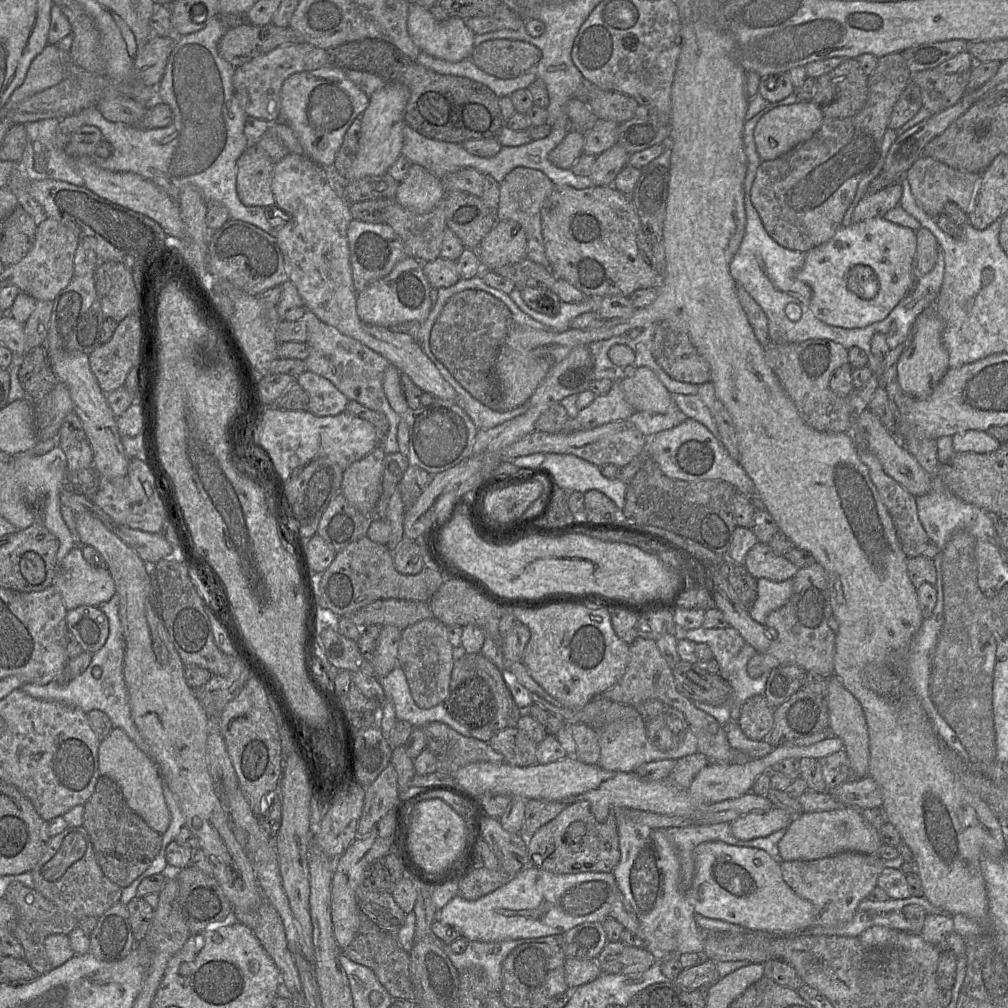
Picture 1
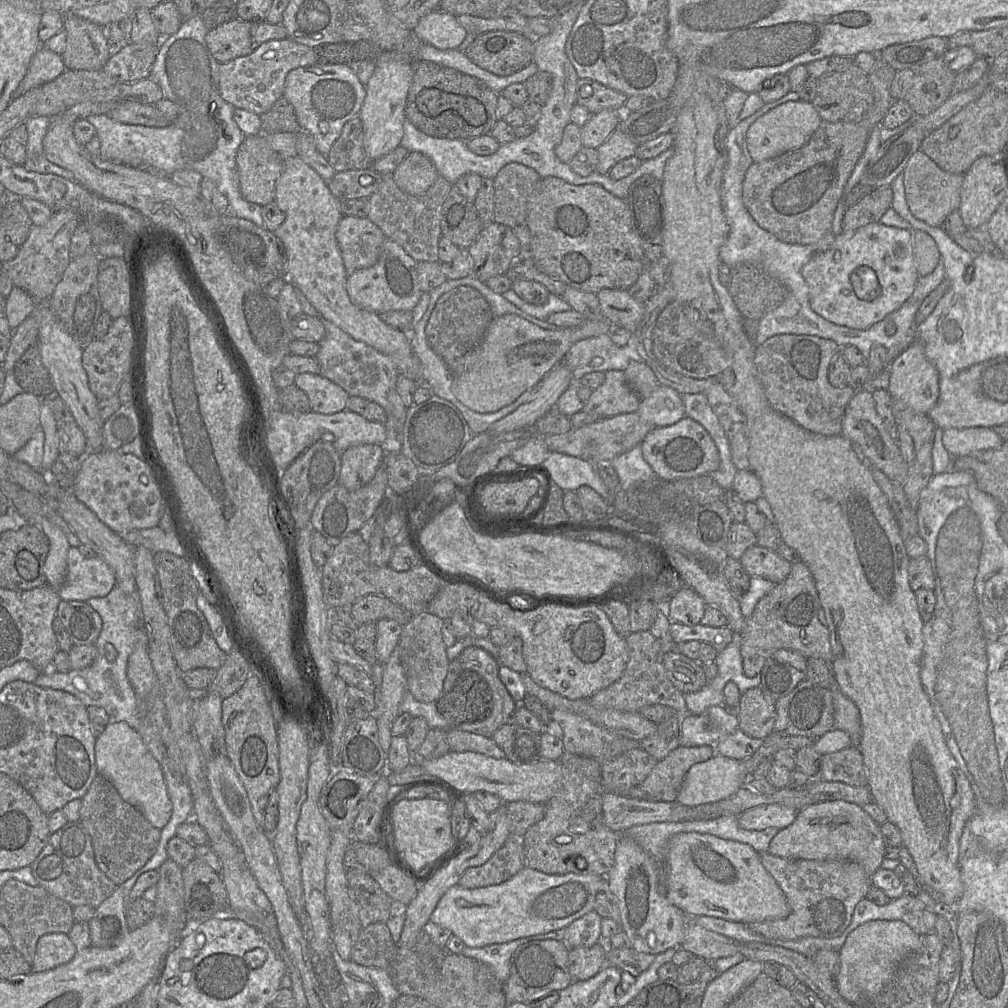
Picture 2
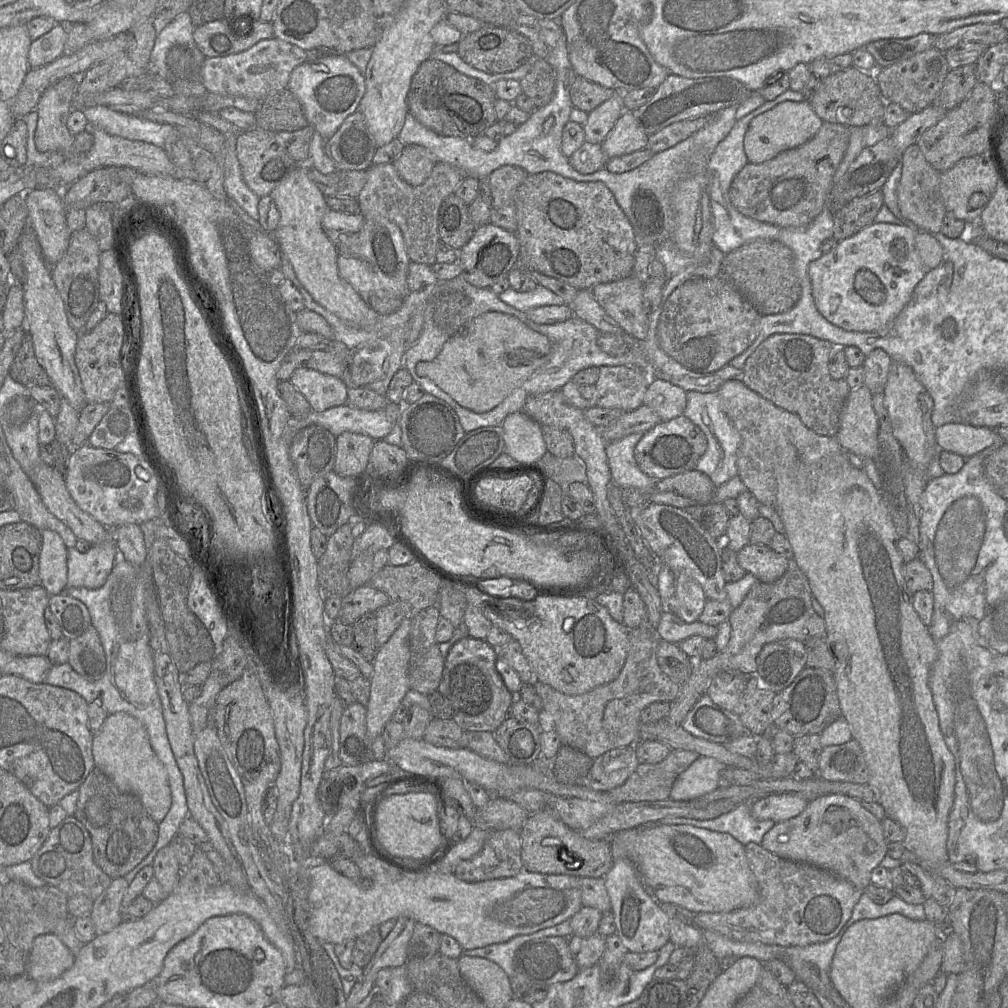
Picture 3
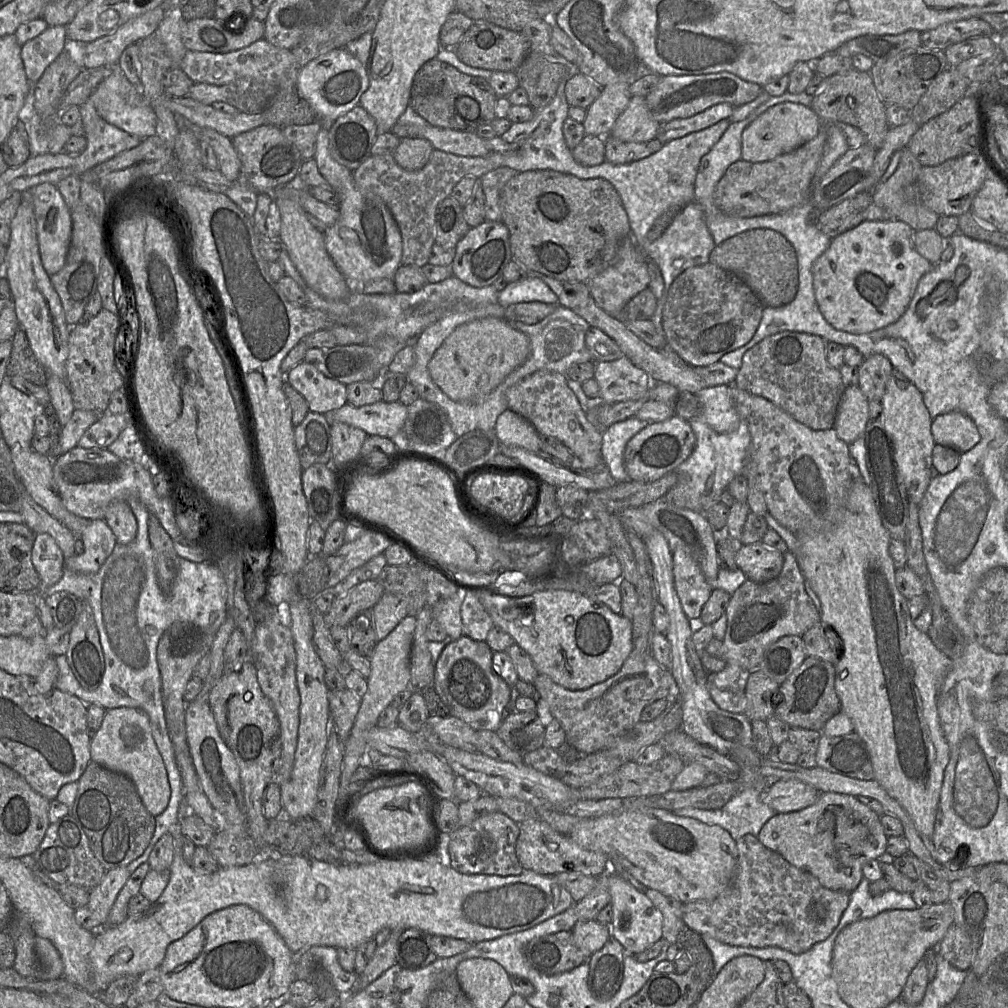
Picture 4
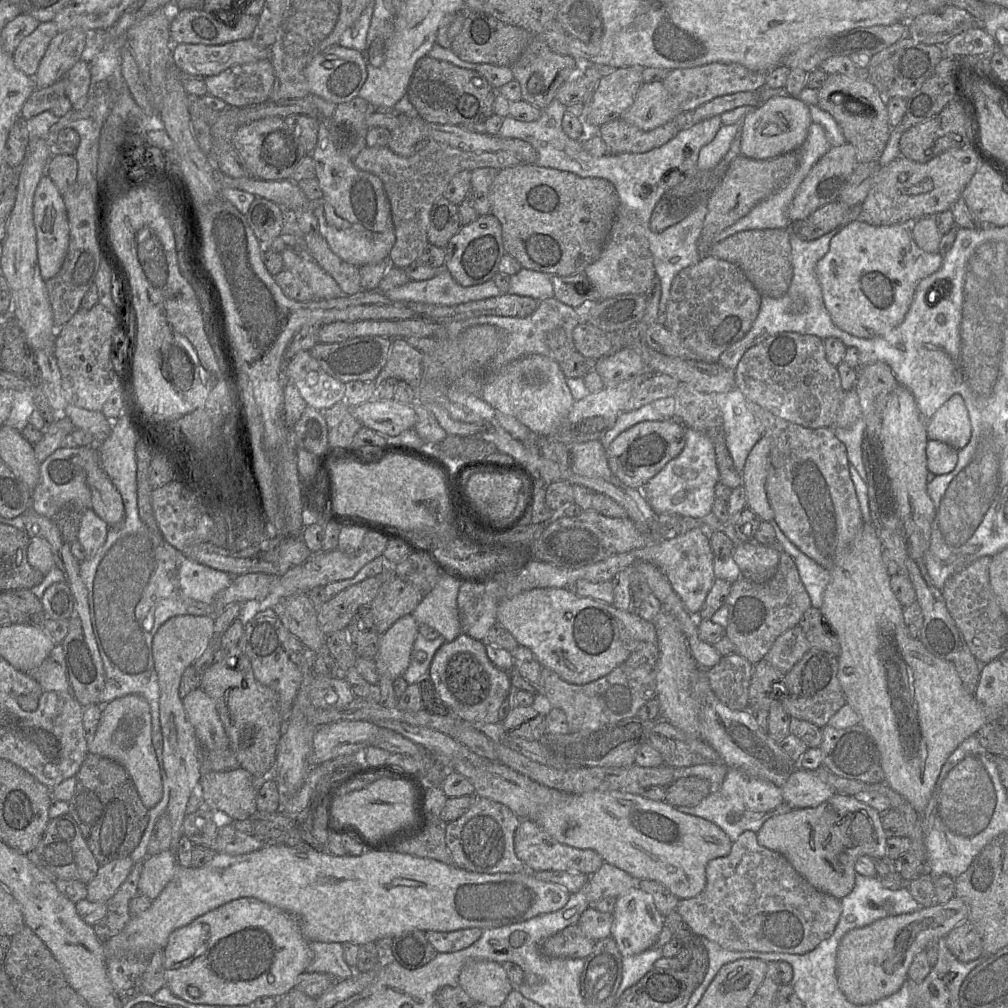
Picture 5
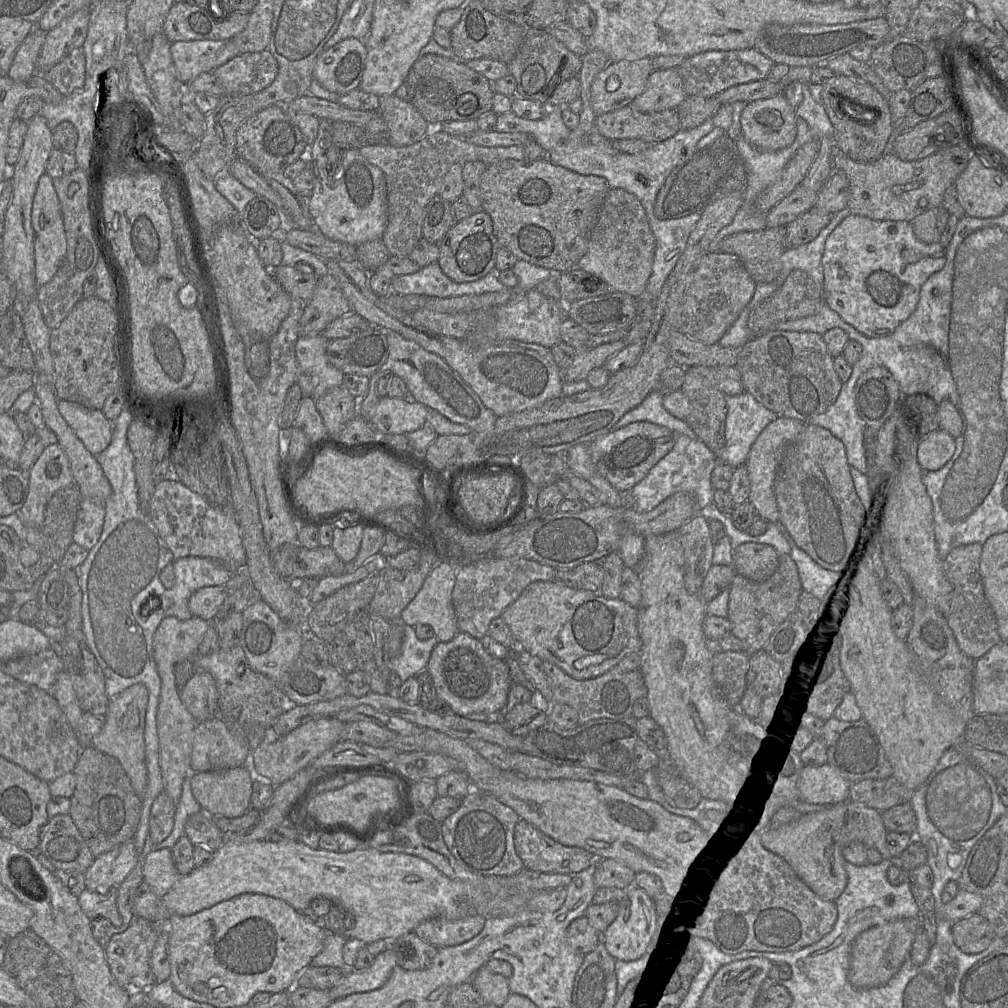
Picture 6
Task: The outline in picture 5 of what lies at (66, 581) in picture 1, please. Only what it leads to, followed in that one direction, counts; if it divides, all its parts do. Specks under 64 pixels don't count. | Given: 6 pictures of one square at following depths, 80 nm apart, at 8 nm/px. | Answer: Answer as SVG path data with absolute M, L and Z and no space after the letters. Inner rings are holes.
M90 507L82 511L77 541L83 546L85 560L92 559L105 543L109 526Z

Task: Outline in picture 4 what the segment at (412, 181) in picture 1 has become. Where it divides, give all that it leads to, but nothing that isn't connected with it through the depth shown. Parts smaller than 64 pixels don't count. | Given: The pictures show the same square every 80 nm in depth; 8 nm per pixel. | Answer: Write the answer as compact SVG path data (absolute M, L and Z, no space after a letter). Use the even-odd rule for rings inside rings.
M402 138L393 152L396 163L408 171L422 169L433 151L430 141L423 138Z

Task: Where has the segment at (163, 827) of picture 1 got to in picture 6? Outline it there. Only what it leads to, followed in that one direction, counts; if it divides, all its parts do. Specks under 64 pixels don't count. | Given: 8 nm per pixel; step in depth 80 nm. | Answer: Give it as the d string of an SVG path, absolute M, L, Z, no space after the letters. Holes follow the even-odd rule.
M134 684L117 697L112 697L104 715L104 725L92 739L91 746L116 758L127 776L135 793L143 798L147 789L147 768L145 763L144 727L148 690L144 684Z

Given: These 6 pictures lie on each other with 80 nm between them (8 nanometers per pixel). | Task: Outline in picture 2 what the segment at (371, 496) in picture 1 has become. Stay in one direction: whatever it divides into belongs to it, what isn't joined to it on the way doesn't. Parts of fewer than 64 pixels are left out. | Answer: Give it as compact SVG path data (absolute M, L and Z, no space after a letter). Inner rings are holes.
M381 445L351 446L340 454L339 484L348 490L357 490L371 482L383 462L385 452Z

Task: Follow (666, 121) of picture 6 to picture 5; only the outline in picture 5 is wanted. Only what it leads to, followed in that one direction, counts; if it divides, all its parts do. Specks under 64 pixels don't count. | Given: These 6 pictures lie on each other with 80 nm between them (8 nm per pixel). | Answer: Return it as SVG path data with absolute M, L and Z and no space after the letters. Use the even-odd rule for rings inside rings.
M618 118L593 130L605 143L609 154L644 153L671 140L678 132L672 120L650 131L643 131Z

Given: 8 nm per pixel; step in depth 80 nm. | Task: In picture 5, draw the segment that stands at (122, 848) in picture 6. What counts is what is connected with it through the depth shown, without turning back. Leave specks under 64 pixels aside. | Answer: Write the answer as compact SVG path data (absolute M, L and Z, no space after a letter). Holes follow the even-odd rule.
M130 856L100 865L94 879L87 884L90 902L107 903L130 874L134 863Z

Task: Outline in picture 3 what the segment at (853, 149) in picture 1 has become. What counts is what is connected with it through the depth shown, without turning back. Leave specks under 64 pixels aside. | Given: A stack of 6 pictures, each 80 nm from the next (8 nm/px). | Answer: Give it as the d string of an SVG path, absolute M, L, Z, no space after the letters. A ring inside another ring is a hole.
M823 122L816 135L805 144L760 164L747 163L731 183L732 205L746 217L778 227L808 226L824 208L849 138L848 126Z

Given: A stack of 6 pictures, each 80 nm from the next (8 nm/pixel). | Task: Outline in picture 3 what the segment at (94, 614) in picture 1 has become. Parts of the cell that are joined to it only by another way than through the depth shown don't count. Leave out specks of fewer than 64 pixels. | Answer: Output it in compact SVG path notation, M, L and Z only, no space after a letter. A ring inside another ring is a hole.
M65 593L50 595L48 607L63 636L69 640L79 637L92 625L87 607L80 600Z

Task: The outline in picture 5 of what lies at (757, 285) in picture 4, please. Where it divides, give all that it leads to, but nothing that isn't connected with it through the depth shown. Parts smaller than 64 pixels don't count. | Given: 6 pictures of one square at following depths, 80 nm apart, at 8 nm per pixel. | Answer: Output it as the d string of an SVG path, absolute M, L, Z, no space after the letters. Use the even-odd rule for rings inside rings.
M793 224L788 230L741 231L712 245L709 255L737 265L761 296L780 298L788 292L793 279L790 232L793 232Z

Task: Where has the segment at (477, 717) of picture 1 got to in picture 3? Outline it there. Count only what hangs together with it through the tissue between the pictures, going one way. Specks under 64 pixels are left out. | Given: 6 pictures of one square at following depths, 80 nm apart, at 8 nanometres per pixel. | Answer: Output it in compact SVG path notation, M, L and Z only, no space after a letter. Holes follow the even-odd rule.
M460 664L451 673L449 697L438 691L427 697L432 717L450 720L457 712L472 716L483 713L491 703L491 690L485 676L476 666Z

